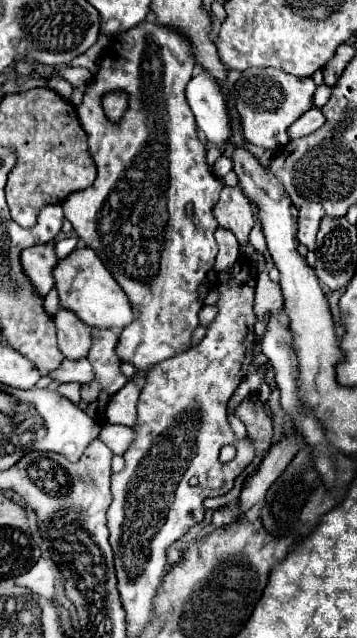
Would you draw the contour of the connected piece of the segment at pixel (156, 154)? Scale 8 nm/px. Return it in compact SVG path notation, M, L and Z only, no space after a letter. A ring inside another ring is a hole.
M141 22L137 28L117 36L113 44L103 50L93 84L85 88L83 100L77 106L77 116L87 134L89 154L97 164L97 178L93 186L73 192L61 206L73 230L87 248L97 252L131 300L135 320L121 332L117 354L123 362L135 364L141 374L147 374L149 366L189 348L191 334L199 326L197 314L203 306L197 298L197 288L205 282L217 256L213 234L219 224L213 220L213 206L219 200L223 184L207 166L207 148L197 138L193 112L189 112L185 100L185 86L191 80L193 68L189 42L181 34L155 22ZM109 92L125 92L129 96L127 112L119 124L107 120L101 106L103 96ZM187 204L193 206L193 216L185 214Z

